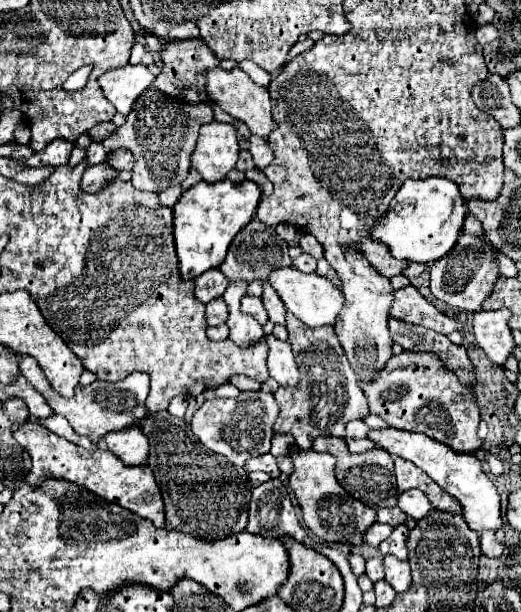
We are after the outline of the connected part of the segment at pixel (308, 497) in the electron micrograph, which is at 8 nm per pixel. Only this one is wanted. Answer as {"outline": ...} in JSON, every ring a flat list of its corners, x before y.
{"outline":[[299,450,291,456,295,470,289,478,289,486,295,492,299,506,303,510,303,520,309,532,313,532,321,542,341,542,349,546,361,546,367,526,377,522,377,512,363,506,359,500,347,494,335,478,335,458,325,452]]}

